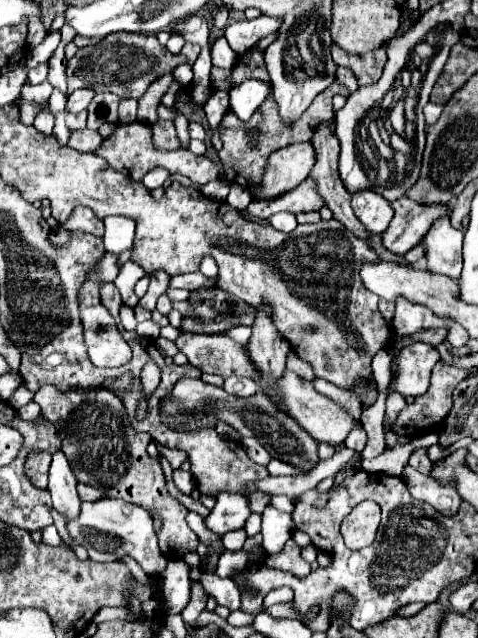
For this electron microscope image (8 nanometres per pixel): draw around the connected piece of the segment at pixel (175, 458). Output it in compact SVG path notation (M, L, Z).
M154 440L156 443L159 453L168 460L172 469L178 469L187 460L187 454L179 449L169 449L168 447L162 445L158 441Z

